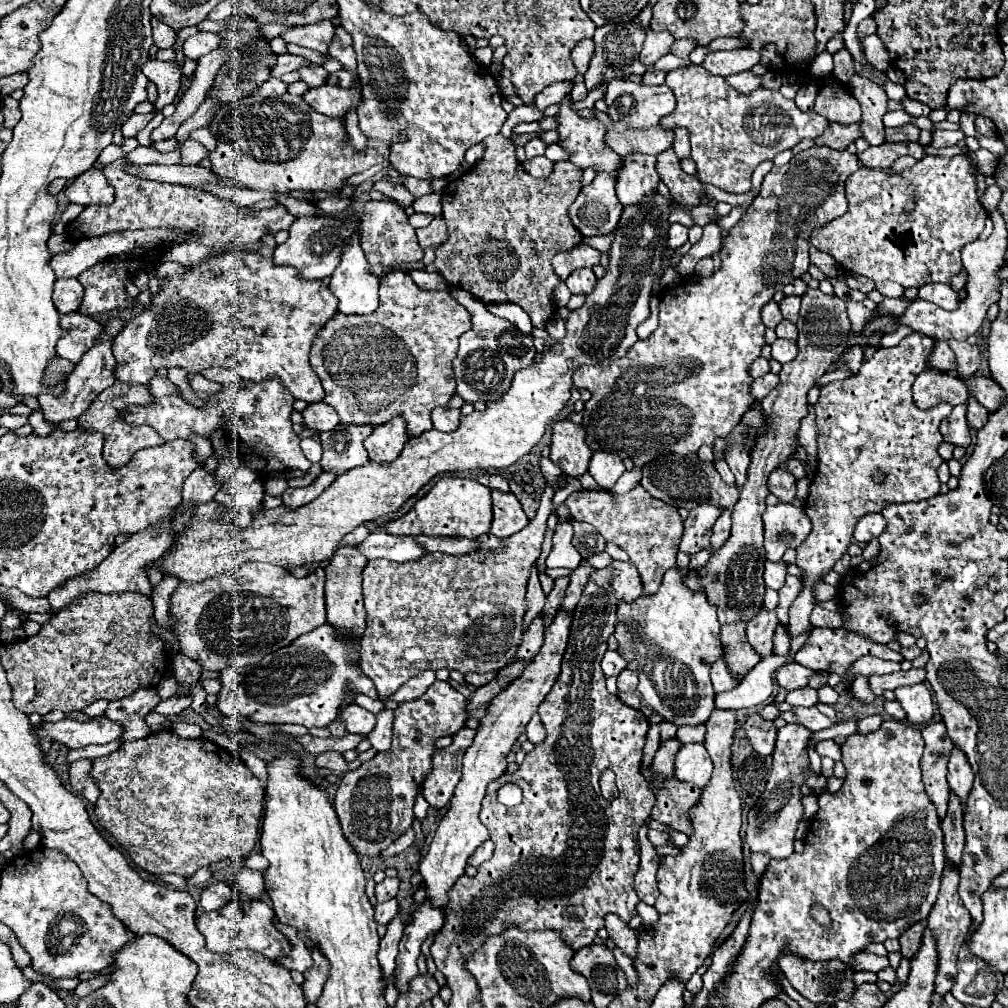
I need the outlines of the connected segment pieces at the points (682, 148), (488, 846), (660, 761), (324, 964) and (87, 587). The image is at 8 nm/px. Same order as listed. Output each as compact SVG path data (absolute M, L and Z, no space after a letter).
M676 128L674 130L674 144L672 144L672 148L678 154L678 158L688 158L690 156L688 132L684 132L684 128Z
M486 840L484 844L480 844L480 848L476 848L476 852L468 858L468 864L470 866L480 866L484 860L488 860L494 852L494 842L492 840Z
M670 738L670 740L664 740L658 748L658 752L654 754L654 760L652 760L652 766L650 766L650 772L652 772L652 780L648 782L650 790L654 792L656 788L662 788L662 784L666 784L666 780L670 780L674 776L674 760L676 760L676 754L680 750L680 740L678 738Z
M318 948L312 950L312 958L314 958L314 966L312 966L312 970L308 970L304 974L306 982L302 986L308 1002L316 1002L318 1000L318 996L320 996L320 992L322 992L326 980L328 980L328 974L330 974L330 962Z
M170 518L166 520L164 530L162 530L162 524L160 524L160 526L146 528L142 532L138 532L138 534L132 534L124 544L116 546L112 550L112 554L104 562L100 562L94 570L90 570L86 574L80 574L80 576L74 576L68 582L64 582L60 588L52 590L48 594L52 612L60 612L62 608L70 606L74 600L82 598L88 592L102 592L102 594L112 594L112 592L140 592L140 594L150 596L150 582L148 582L146 572L144 572L144 564L148 564L152 560L158 560L170 548L170 542L172 540L174 540L174 536L172 536L172 528L170 528Z

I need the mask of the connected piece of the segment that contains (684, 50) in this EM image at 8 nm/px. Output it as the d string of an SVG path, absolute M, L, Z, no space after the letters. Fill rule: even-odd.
M692 38L676 40L676 44L674 44L674 48L672 48L672 54L678 56L678 58L688 58L690 52L692 52L696 46L698 46L698 44L696 44L696 40L692 40Z

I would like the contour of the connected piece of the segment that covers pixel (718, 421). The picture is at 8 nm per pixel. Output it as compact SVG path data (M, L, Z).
M812 146L810 150L806 150L804 154L798 154L794 156L788 164L784 166L774 166L766 176L764 176L764 182L762 182L762 188L758 192L758 196L754 198L754 202L750 204L750 208L746 210L746 214L742 216L742 220L732 228L728 230L728 236L722 240L722 246L720 246L720 260L722 260L722 266L718 270L714 270L714 274L710 278L690 278L690 280L684 280L680 282L678 286L670 288L670 292L666 292L662 298L660 298L660 304L658 304L658 316L660 316L660 324L658 328L654 330L654 334L646 340L640 340L636 342L626 356L622 356L620 360L616 360L614 366L608 366L608 368L594 368L594 366L578 366L576 372L572 374L572 380L574 380L574 386L576 388L586 388L592 398L584 404L584 412L582 412L582 426L586 430L586 442L588 446L598 452L608 452L608 454L614 454L614 456L620 456L622 460L624 458L630 458L636 466L646 466L648 462L652 462L656 456L664 456L664 454L678 454L678 456L686 456L686 454L692 454L696 452L700 446L704 444L712 444L712 440L716 436L728 436L732 432L732 428L740 422L740 416L754 404L748 388L752 384L752 376L748 372L750 364L754 362L754 358L760 356L760 348L764 344L764 324L760 320L760 310L764 304L768 304L772 300L772 296L776 292L782 292L784 284L792 282L794 278L800 278L806 270L808 270L808 264L810 264L810 258L808 258L808 246L810 246L810 234L816 226L820 224L826 224L828 220L834 220L836 216L842 216L848 208L848 202L846 202L846 196L844 196L844 180L856 172L860 168L858 164L858 158L854 154L850 154L848 150L832 150L828 146Z

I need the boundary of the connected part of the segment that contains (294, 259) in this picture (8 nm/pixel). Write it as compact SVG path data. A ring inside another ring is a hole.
M320 216L320 218L298 218L290 226L290 236L284 244L276 246L272 260L276 266L290 266L298 272L302 280L326 280L332 276L338 256L340 244L348 238L348 230L342 228L342 220L338 216Z

